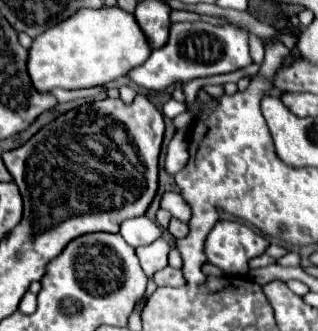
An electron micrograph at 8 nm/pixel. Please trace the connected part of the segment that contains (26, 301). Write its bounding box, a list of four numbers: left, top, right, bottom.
[18,291,36,313]

